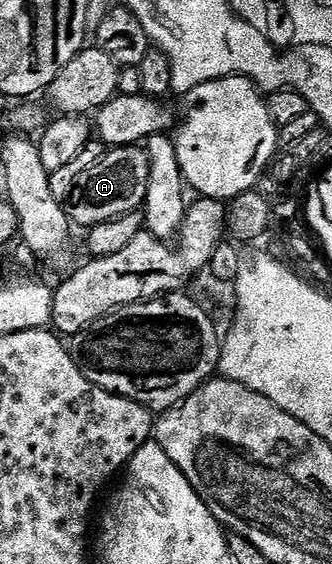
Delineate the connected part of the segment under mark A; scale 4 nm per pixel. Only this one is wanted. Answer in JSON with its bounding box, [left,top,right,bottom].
[67,146,149,229]

